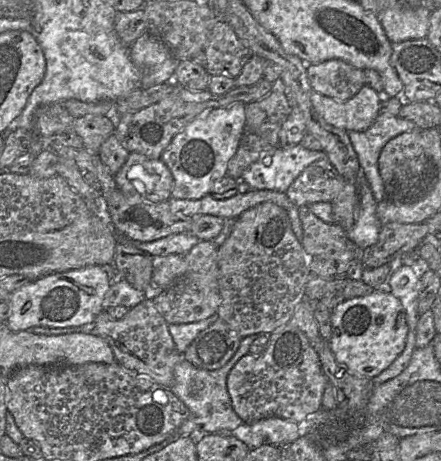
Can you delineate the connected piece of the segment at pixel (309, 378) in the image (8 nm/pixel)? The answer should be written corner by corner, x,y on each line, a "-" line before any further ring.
290,322
270,334
265,351
259,355
243,356
227,376
227,390
232,408
245,426
268,417
280,417
296,423
322,408
322,397
328,380
323,372
319,355
306,335

